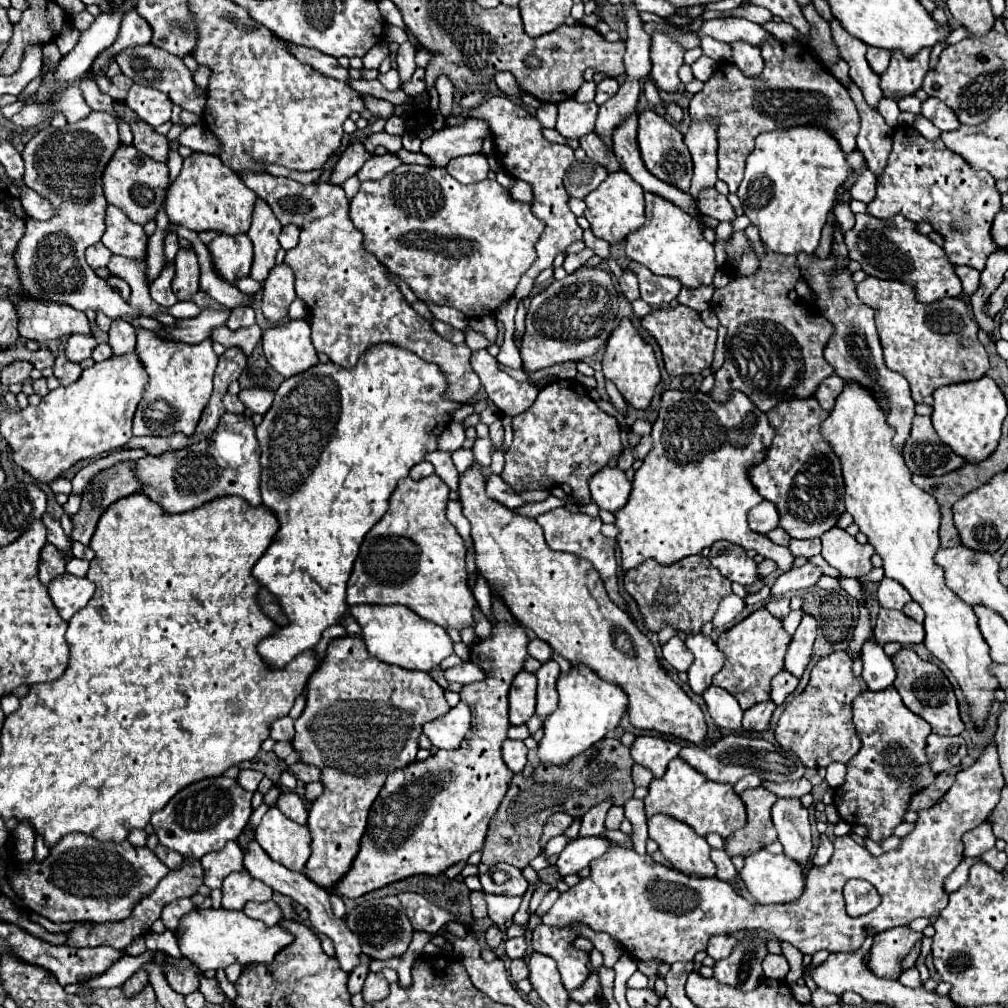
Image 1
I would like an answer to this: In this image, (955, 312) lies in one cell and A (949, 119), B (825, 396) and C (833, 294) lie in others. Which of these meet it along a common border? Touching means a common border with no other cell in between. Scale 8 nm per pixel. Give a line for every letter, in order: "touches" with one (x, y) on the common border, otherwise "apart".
A: apart
B: apart
C: touches (881, 346)

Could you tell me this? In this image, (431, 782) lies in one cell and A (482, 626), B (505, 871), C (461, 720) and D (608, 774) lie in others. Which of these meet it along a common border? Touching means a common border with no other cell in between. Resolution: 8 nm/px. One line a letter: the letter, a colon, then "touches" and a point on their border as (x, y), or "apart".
A: touches (488, 637)
B: apart
C: touches (466, 731)
D: touches (495, 812)

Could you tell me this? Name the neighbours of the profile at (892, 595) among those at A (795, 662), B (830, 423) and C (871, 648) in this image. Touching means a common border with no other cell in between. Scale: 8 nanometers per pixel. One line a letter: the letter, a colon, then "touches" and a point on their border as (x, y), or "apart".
A: apart
B: touches (900, 584)
C: apart

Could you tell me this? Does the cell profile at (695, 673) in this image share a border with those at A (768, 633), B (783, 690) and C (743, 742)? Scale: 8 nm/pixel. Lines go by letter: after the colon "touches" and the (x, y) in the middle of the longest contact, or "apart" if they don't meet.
A: touches (722, 665)
B: apart
C: apart

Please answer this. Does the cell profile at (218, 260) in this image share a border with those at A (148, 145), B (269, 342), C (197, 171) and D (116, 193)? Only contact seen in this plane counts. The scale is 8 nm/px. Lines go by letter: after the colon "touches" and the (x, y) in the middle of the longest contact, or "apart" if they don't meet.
A: apart
B: apart
C: touches (233, 234)
D: apart

